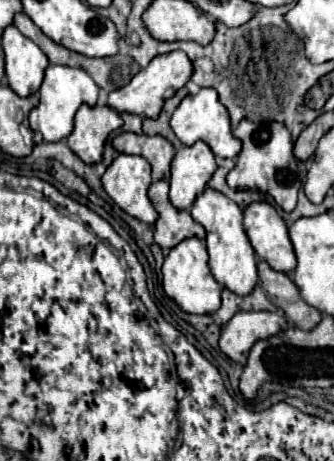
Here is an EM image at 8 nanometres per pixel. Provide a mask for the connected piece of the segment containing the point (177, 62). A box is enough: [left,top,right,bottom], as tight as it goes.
[106,51,192,119]

